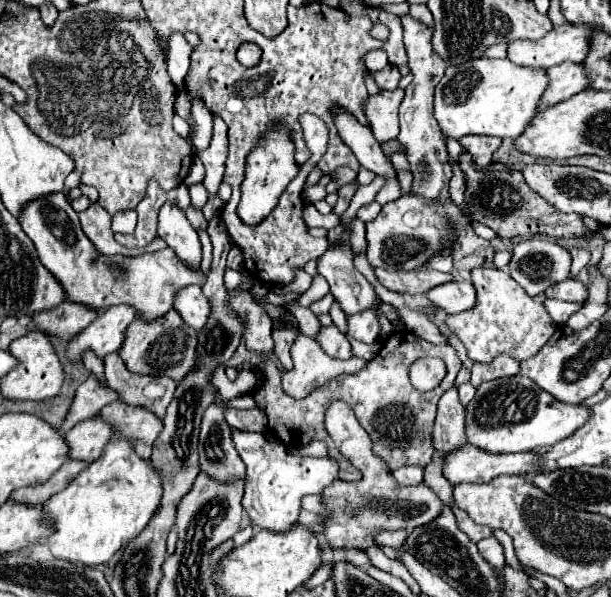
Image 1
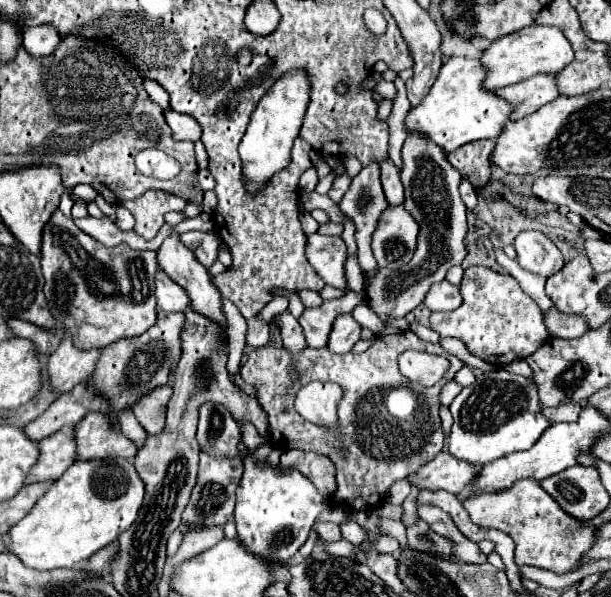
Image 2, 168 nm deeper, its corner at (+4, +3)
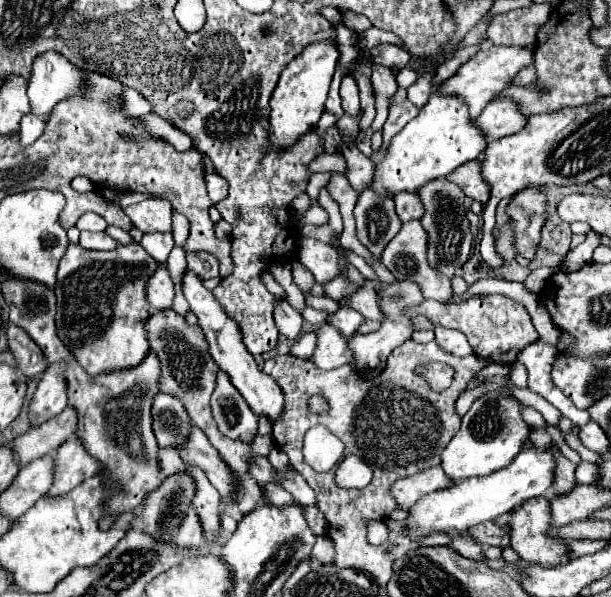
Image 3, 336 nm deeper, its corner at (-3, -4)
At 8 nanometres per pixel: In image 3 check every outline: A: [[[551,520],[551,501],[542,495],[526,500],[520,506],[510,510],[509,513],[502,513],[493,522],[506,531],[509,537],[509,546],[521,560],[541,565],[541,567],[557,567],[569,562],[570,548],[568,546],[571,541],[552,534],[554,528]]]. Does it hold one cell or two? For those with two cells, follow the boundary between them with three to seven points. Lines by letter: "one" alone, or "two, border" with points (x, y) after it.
A: one

